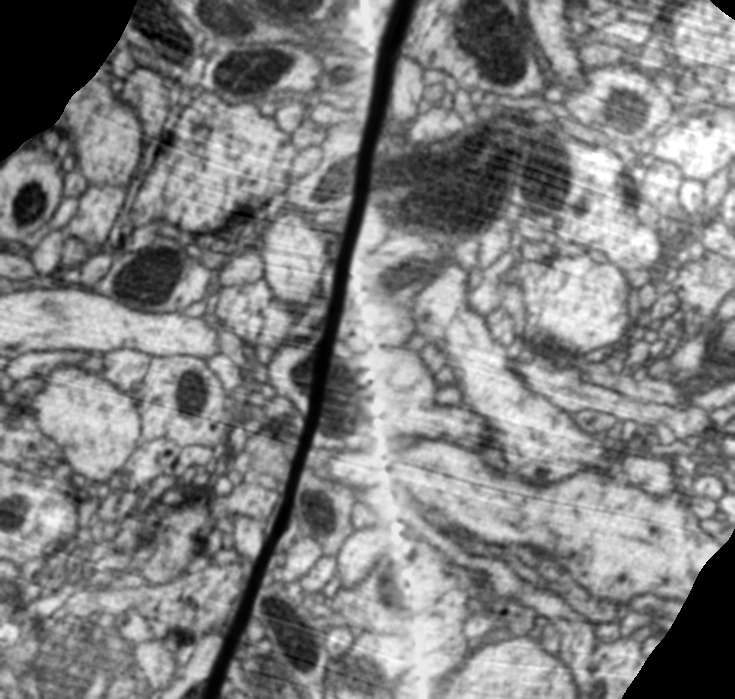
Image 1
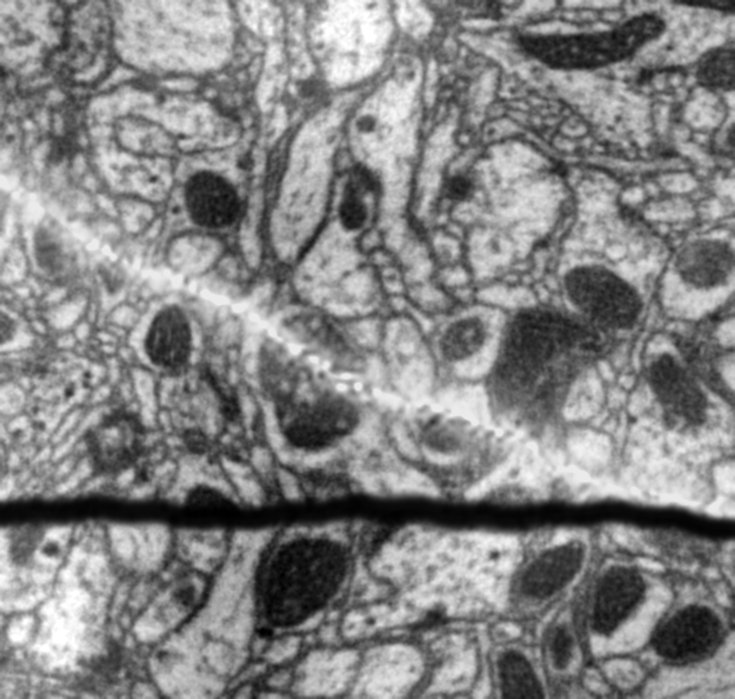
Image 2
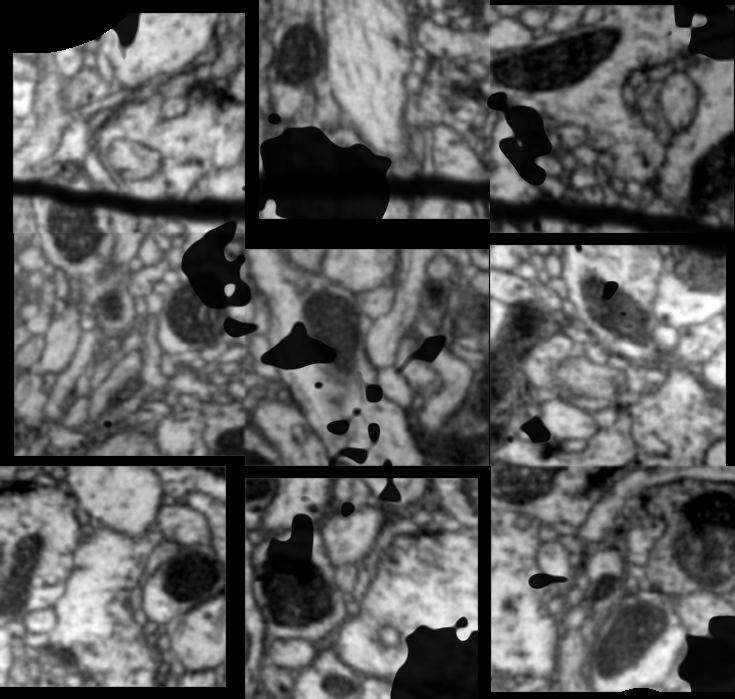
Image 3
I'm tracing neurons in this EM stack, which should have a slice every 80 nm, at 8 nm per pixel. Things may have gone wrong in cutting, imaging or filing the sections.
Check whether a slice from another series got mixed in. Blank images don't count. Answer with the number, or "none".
none

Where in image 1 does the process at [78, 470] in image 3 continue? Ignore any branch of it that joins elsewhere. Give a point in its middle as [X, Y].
[93, 420]

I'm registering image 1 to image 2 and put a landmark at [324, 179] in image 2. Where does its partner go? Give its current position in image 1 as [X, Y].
[478, 474]

